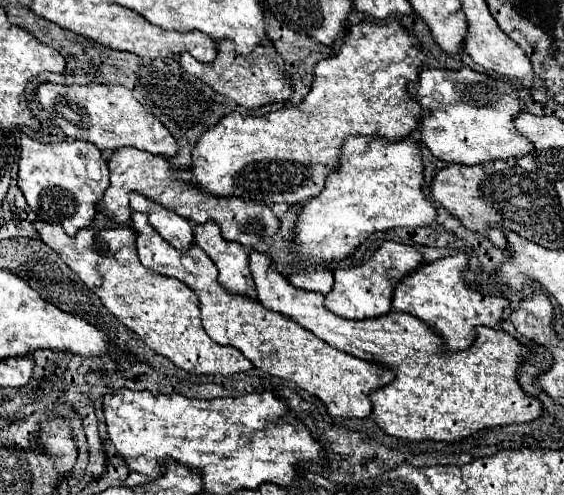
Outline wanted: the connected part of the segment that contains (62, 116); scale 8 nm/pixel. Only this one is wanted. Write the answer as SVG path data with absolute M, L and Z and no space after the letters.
M43 83L37 89L37 101L55 119L69 139L81 139L97 145L101 151L119 147L137 147L153 155L173 157L179 147L167 127L147 111L127 87L121 85L55 85Z

